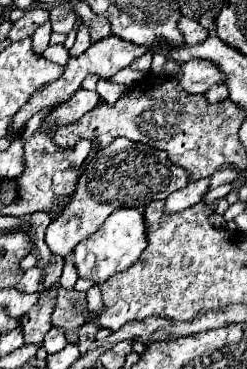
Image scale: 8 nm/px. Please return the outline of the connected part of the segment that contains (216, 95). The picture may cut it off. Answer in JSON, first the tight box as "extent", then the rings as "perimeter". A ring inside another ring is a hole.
{"extent":[205,84,229,104],"perimeter":[[[217,84],[217,86],[211,86],[207,92],[205,92],[205,100],[209,104],[217,104],[217,102],[223,102],[229,98],[229,88],[225,84]]]}

